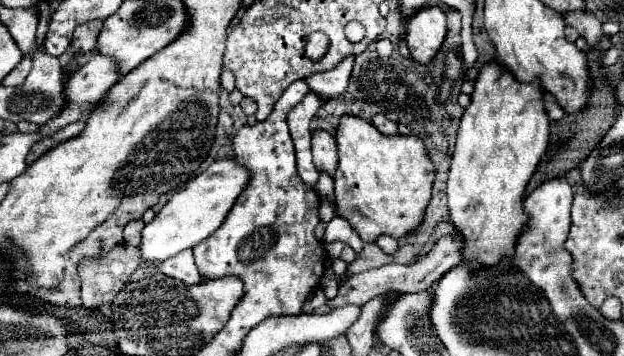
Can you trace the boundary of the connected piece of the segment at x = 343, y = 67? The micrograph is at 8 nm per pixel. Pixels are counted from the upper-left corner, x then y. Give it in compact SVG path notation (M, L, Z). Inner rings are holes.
M346 56L332 70L328 70L324 74L308 76L306 82L316 94L322 94L326 98L340 96L346 90L346 86L348 86L348 80L350 80L350 74L352 74L352 66L354 66L354 56Z

